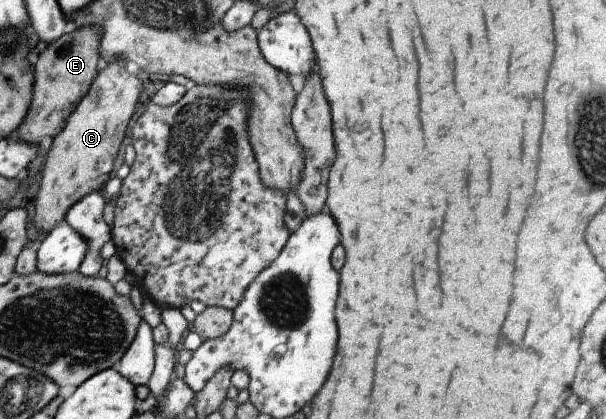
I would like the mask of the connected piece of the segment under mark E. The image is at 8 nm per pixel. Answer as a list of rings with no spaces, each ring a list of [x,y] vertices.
[[[80,27],[72,32],[62,35],[58,41],[54,41],[46,47],[39,48],[39,57],[36,61],[33,74],[32,102],[26,117],[16,131],[16,139],[24,143],[40,143],[44,137],[56,137],[68,120],[68,117],[76,110],[80,101],[87,95],[92,81],[98,72],[98,61],[100,61],[100,39],[102,31],[98,27]]]

